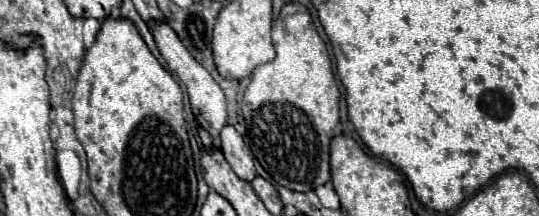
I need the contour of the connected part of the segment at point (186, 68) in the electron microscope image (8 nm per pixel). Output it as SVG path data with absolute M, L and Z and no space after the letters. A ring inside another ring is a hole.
M151 19L151 31L153 31L153 37L155 37L155 43L163 55L163 59L167 61L169 69L185 83L187 87L187 93L189 93L189 101L191 101L191 107L193 107L193 115L197 117L197 121L215 137L219 135L221 127L227 123L227 109L225 109L225 95L221 91L221 87L215 83L215 79L209 75L209 71L197 63L193 59L193 55L187 51L187 47L181 43L181 39L177 37L177 33L169 27L169 23L165 19L161 21L155 21Z

